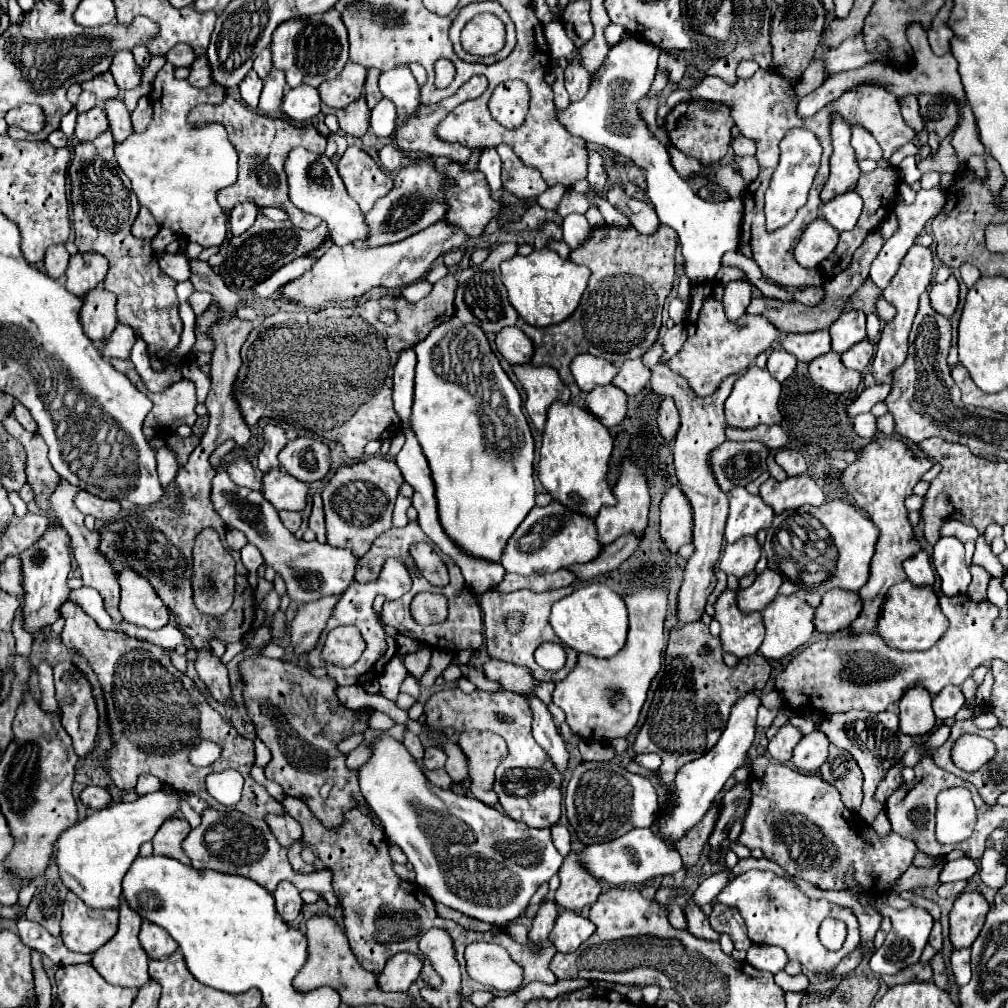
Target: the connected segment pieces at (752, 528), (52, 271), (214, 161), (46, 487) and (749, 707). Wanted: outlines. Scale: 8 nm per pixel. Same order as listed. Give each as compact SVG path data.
M732 488L730 516L726 522L726 542L736 542L742 536L754 536L760 528L772 524L774 512L760 496L750 494L746 488Z
M54 244L52 248L48 248L46 258L44 258L46 274L54 280L62 278L64 272L66 272L66 266L68 266L68 258L70 258L70 254L66 252L64 244Z
M164 64L150 92L156 122L146 132L132 134L122 144L116 144L116 160L130 178L140 204L152 212L160 226L170 228L180 238L198 242L202 248L220 246L226 238L226 216L216 202L216 192L236 182L238 156L224 126L190 126L188 112L198 104L220 104L224 96L226 92L218 86L198 90L188 80L176 80L174 66Z
M10 414L4 420L6 430L22 442L26 456L28 456L28 484L34 488L36 492L36 504L42 512L50 512L50 504L48 504L48 496L52 494L52 490L56 488L58 482L58 474L54 472L50 460L48 460L48 446L44 444L40 434L32 434L28 430L22 428L22 424Z
M752 690L752 692L746 692L740 700L736 700L736 704L732 706L730 718L728 718L728 726L726 726L724 734L720 736L718 744L704 756L684 764L678 770L678 774L676 774L676 808L668 816L658 818L652 826L654 834L658 834L670 848L674 848L672 840L680 838L688 828L692 828L694 824L698 824L702 820L702 816L708 812L714 798L722 790L724 782L734 774L736 768L740 768L744 764L746 752L754 742L756 714L758 714L758 708L762 706L760 696L762 696L760 692Z

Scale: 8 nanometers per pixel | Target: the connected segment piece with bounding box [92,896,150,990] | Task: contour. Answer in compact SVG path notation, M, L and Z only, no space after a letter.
M120 896L120 924L118 924L118 932L92 958L92 966L100 972L100 976L104 976L106 982L110 982L114 986L124 986L124 988L130 988L130 990L138 990L140 986L144 986L150 980L148 954L144 952L144 948L138 942L140 924L142 924L140 914L132 912L132 908L128 908L128 902Z

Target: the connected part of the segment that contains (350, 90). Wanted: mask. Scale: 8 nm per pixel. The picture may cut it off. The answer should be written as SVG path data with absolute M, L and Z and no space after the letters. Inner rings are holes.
M348 62L340 72L340 76L320 84L318 92L324 104L332 108L344 108L362 96L364 80L366 80L366 68L360 64Z

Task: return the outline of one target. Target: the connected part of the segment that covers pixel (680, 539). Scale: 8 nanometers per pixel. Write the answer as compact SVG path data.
M680 484L666 490L660 502L660 534L670 552L692 540L692 506L684 498Z

